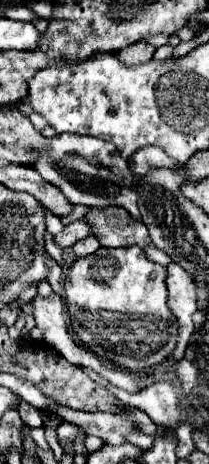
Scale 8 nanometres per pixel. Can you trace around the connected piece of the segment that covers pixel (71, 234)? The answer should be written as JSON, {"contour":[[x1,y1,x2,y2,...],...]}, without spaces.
{"contour":[[75,220,75,222,67,224,61,234,55,236,55,242,57,242,61,248,67,248,67,246,73,246,77,240,87,238,89,234,91,234,91,226,89,226,85,220]]}

